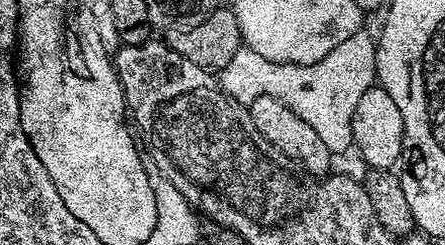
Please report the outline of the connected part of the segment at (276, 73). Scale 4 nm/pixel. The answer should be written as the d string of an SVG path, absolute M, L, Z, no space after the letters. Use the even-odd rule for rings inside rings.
M366 29L358 30L356 34L349 36L349 40L345 40L345 44L333 48L329 56L313 64L274 62L265 60L265 56L257 56L257 52L240 48L233 56L233 60L229 60L229 64L225 64L225 68L221 71L222 88L230 98L235 98L244 104L257 100L257 96L273 96L281 100L281 104L297 112L297 116L301 116L305 124L313 124L317 136L325 140L325 148L329 148L331 153L342 152L353 145L353 112L357 112L357 103L360 102L361 96L365 96L365 92L369 92L369 88L377 82L375 77L377 42L372 35L370 38L367 33Z

